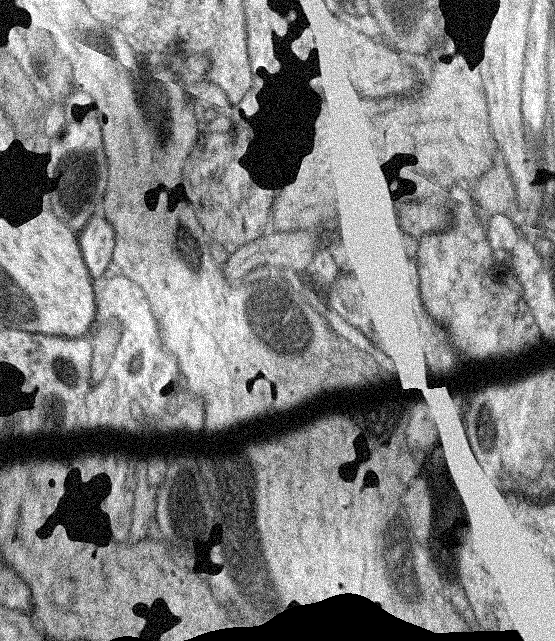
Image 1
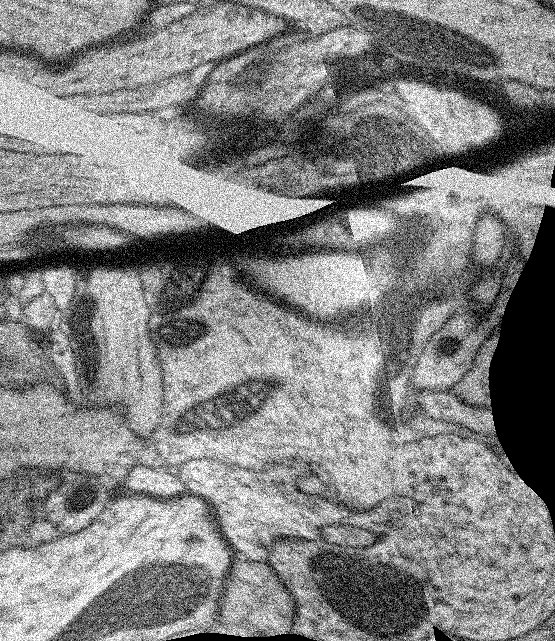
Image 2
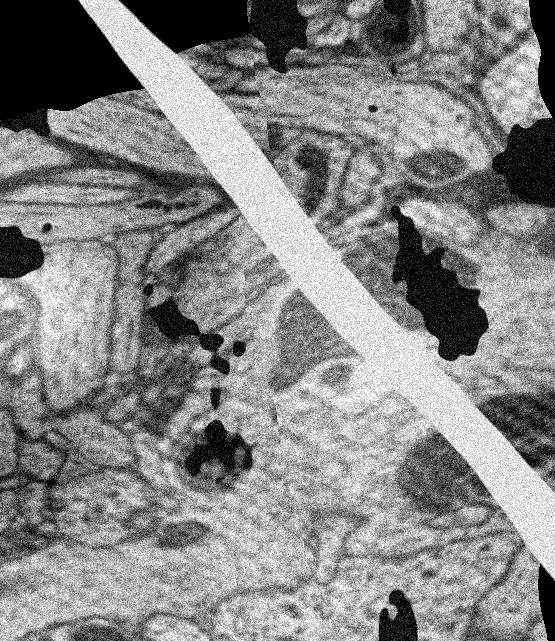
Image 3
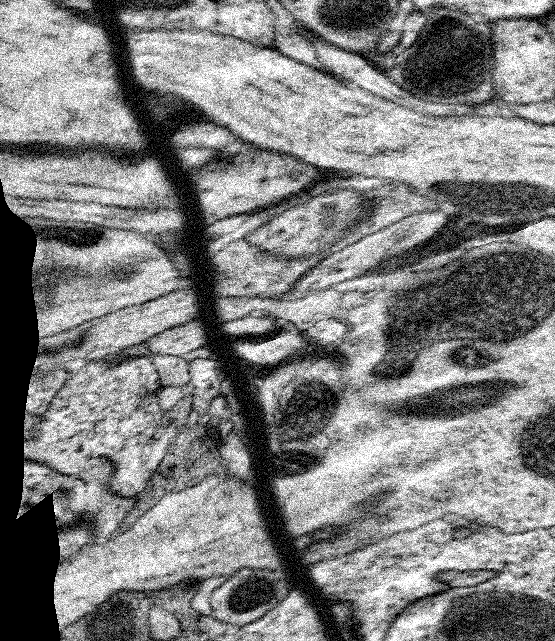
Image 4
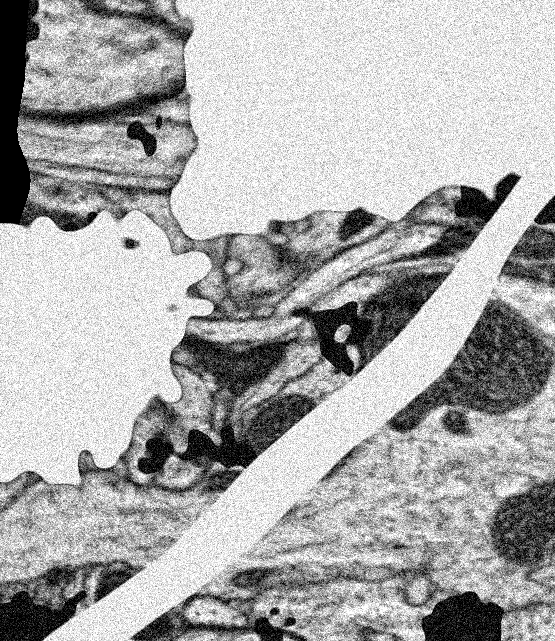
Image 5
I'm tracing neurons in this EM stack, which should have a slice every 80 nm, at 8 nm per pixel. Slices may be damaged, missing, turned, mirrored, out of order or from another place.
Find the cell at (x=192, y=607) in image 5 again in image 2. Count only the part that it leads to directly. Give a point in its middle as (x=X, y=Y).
(x=165, y=486)

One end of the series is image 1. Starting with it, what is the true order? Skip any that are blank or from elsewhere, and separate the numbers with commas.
1, 3, 5, 4, 2

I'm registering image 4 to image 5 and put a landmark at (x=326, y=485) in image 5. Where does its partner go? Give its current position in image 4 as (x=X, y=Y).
(x=323, y=437)

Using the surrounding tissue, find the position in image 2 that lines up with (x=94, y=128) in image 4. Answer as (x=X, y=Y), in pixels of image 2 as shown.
(x=25, y=23)

